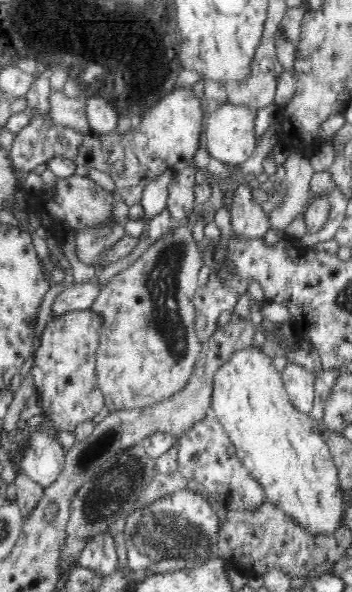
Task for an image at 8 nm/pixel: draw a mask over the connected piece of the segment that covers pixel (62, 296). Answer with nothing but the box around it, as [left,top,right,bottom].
[52,279,101,319]

